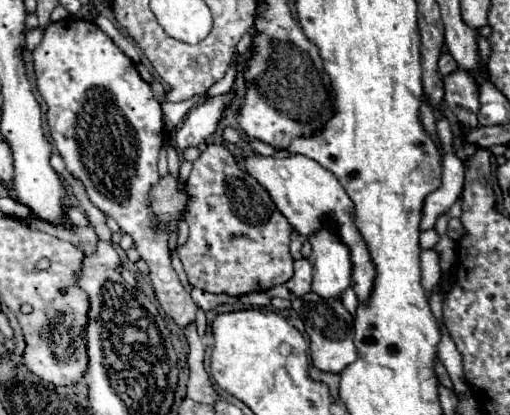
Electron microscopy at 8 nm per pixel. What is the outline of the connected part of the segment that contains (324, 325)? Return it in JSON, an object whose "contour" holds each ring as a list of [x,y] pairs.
{"contour":[[[307,293],[293,301],[293,309],[305,323],[305,331],[311,343],[311,361],[317,369],[327,373],[341,373],[357,359],[357,349],[353,345],[353,315],[343,307],[341,299],[325,299],[317,293]]]}

